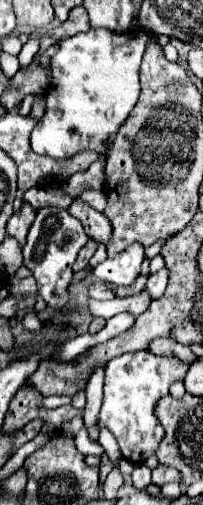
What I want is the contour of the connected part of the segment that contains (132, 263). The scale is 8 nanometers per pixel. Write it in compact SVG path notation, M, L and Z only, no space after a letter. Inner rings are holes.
M129 245L129 249L121 251L117 257L99 263L93 269L93 273L105 283L131 285L141 273L141 263L143 263L143 247Z

